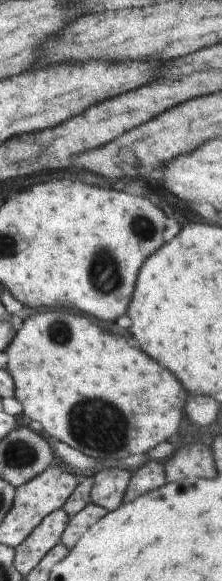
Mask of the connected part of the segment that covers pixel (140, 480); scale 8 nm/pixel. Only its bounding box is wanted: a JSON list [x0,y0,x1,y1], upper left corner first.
[123,458,166,502]

